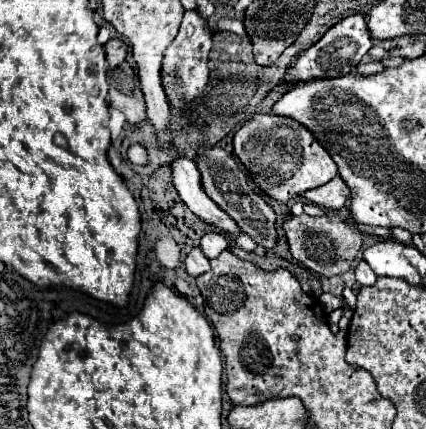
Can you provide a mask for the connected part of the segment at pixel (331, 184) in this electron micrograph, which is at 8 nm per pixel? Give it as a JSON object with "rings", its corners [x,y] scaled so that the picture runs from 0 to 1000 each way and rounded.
{"rings":[[[789,408],[779,422],[770,422],[765,431],[756,436],[742,436],[742,441],[728,441],[714,450],[714,464],[723,473],[737,473],[737,478],[751,478],[761,487],[803,487],[817,464],[822,464],[822,441],[817,431],[803,422],[798,408]]]}

